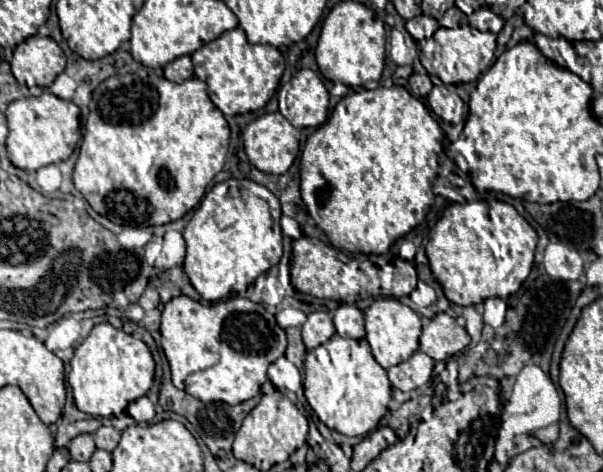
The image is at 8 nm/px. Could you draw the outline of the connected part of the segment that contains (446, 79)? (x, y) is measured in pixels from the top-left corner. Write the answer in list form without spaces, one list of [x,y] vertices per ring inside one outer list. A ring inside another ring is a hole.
[[[440,27],[432,35],[432,39],[430,41],[424,39],[420,43],[420,47],[422,47],[420,61],[422,61],[424,69],[428,71],[428,75],[440,77],[444,85],[476,81],[492,65],[492,59],[486,61],[486,57],[482,55],[480,45],[478,45],[478,37],[472,33],[472,27],[456,27],[456,29]]]

